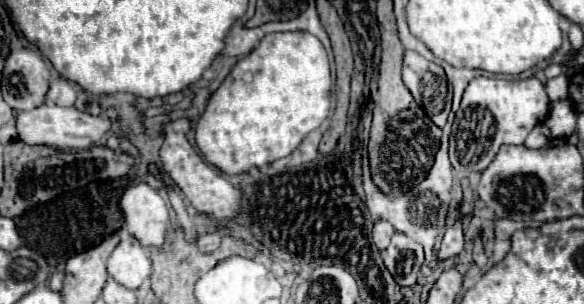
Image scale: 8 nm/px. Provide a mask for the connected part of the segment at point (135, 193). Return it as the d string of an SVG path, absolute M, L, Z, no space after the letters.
M137 183L125 189L121 209L127 231L143 245L163 245L169 227L169 213L161 195L147 183Z

